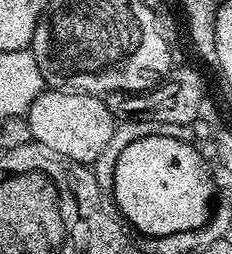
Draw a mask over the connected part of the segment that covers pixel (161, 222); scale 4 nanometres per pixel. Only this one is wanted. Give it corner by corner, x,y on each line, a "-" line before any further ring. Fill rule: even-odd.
153,136
132,142
121,151
121,158
117,158
117,166
111,179
110,195
115,196
114,207
118,215
132,229
135,227
136,233
144,236
181,234
181,230
197,230
210,218
213,211
211,199
215,196
215,180
211,177
202,154
195,148
199,149
194,143
177,138

